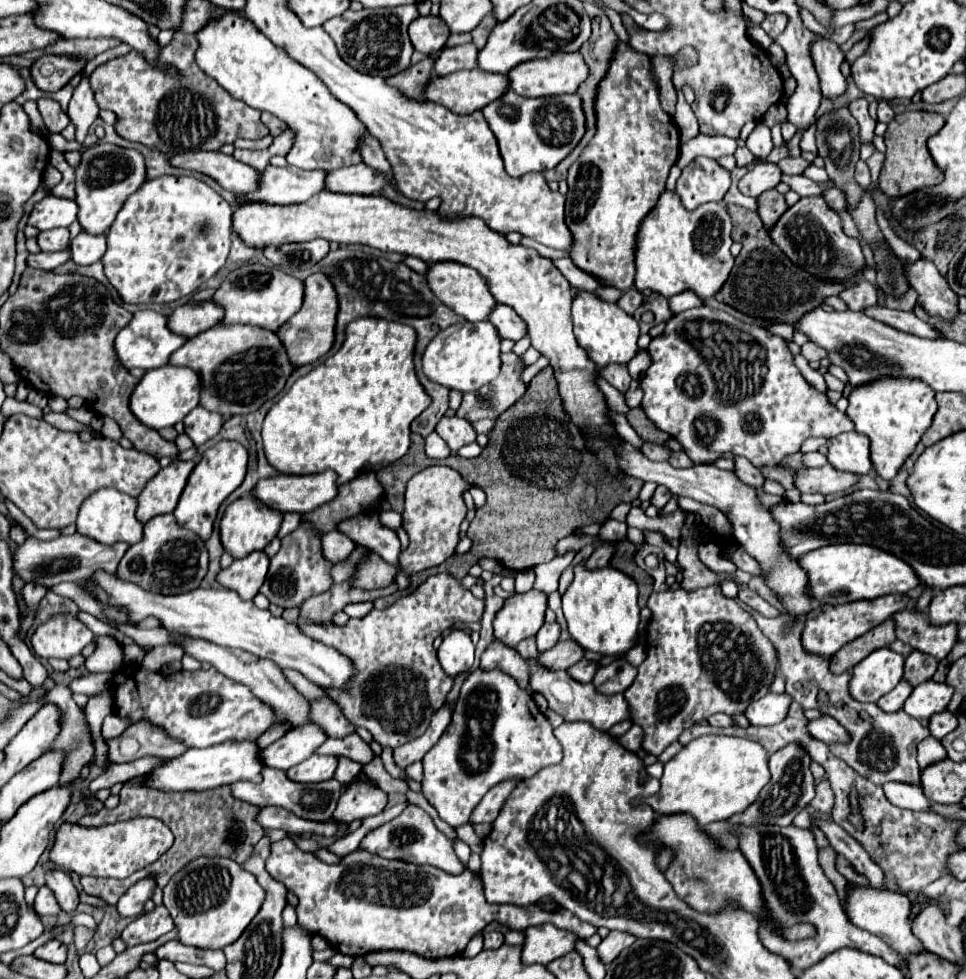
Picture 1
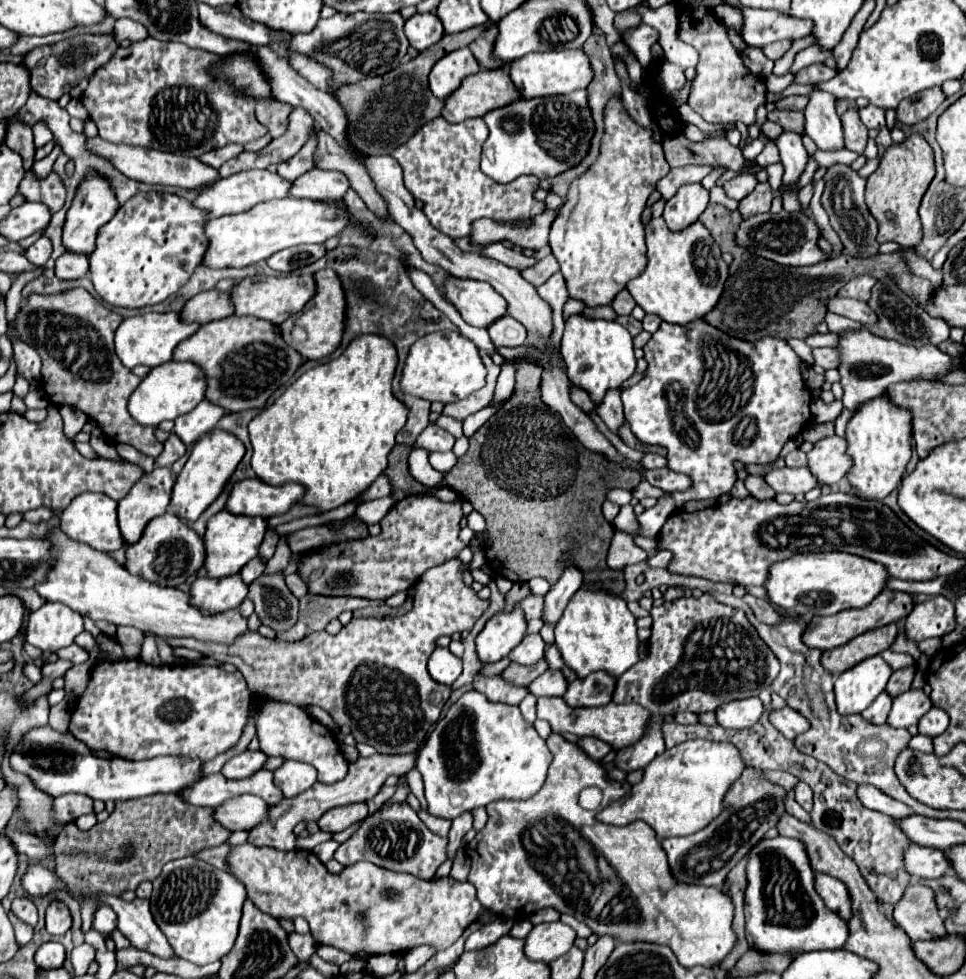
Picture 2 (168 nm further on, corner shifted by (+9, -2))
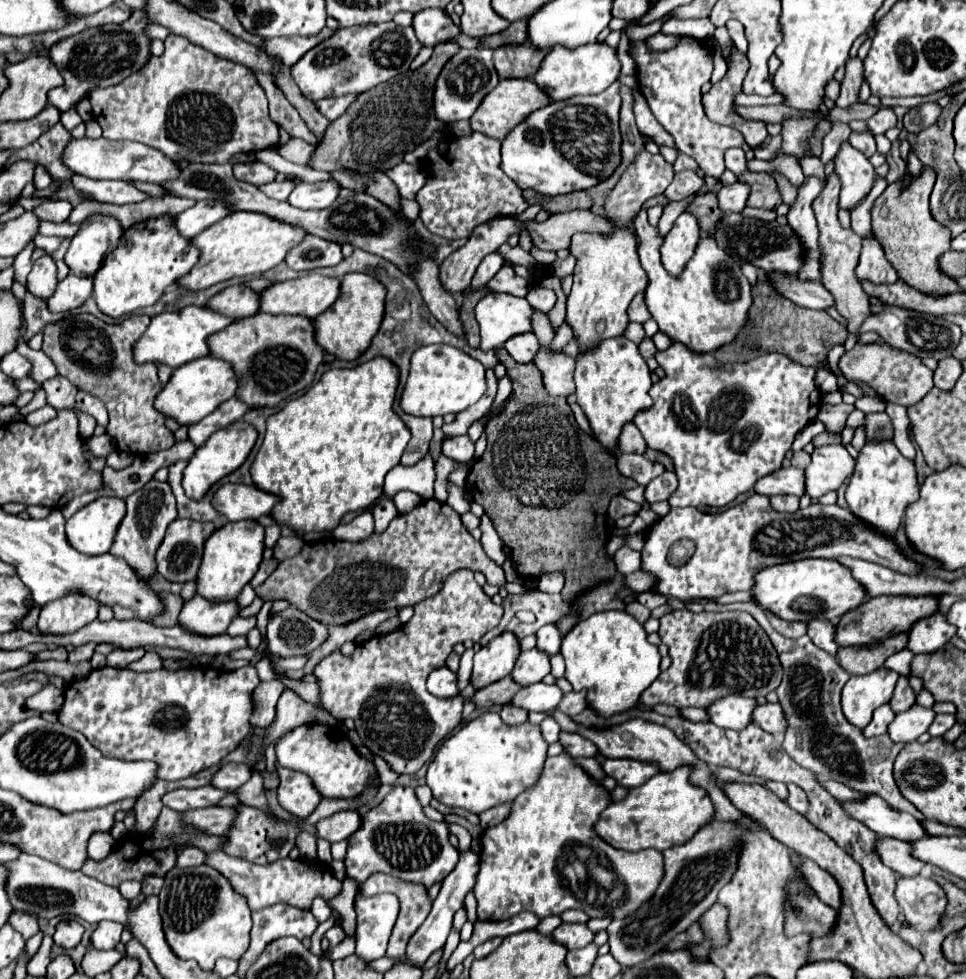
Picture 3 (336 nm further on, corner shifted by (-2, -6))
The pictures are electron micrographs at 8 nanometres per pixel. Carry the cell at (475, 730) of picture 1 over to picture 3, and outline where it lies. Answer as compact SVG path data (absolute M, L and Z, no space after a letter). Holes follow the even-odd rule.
M485 712L469 720L439 746L427 770L427 786L441 804L481 814L531 790L541 778L547 748L549 744L543 740L539 726L531 722L507 726L497 712Z

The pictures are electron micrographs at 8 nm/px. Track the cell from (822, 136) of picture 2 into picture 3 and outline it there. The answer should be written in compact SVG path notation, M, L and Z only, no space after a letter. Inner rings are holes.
M849 140L841 142L841 148L835 156L835 174L841 180L839 206L845 210L851 210L873 188L875 168L867 156L863 156L863 152L849 144Z

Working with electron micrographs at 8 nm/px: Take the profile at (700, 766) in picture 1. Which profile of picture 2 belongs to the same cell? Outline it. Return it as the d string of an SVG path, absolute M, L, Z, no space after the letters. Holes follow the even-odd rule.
M702 738L682 742L656 756L644 768L642 780L632 786L630 794L598 812L596 820L614 826L626 826L630 822L642 820L656 832L658 840L688 836L704 828L720 814L724 808L724 794L744 768L746 766L740 758L740 752L730 742L710 742Z

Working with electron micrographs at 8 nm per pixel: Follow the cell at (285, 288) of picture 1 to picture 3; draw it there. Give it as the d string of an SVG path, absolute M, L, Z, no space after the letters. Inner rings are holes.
M307 274L307 276L295 278L295 280L287 280L287 282L275 282L259 294L259 302L261 302L259 312L267 312L267 314L275 314L275 316L287 314L287 316L315 318L337 300L339 286L341 286L341 282L337 278L327 278L321 274Z

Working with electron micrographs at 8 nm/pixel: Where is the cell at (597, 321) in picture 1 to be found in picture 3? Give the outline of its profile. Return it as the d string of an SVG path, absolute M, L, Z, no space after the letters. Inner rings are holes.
M625 336L601 340L591 350L579 352L575 384L577 384L575 392L577 404L585 410L595 438L607 450L611 450L611 446L617 442L623 424L633 420L635 412L649 408L653 404L649 396L649 388L653 384L649 366L643 360L637 344Z

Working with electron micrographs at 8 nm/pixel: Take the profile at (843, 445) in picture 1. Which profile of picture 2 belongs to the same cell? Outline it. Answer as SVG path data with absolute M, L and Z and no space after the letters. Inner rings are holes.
M840 436L822 438L808 452L808 470L816 476L818 484L834 484L846 476L850 468L850 458L846 454L846 440Z

